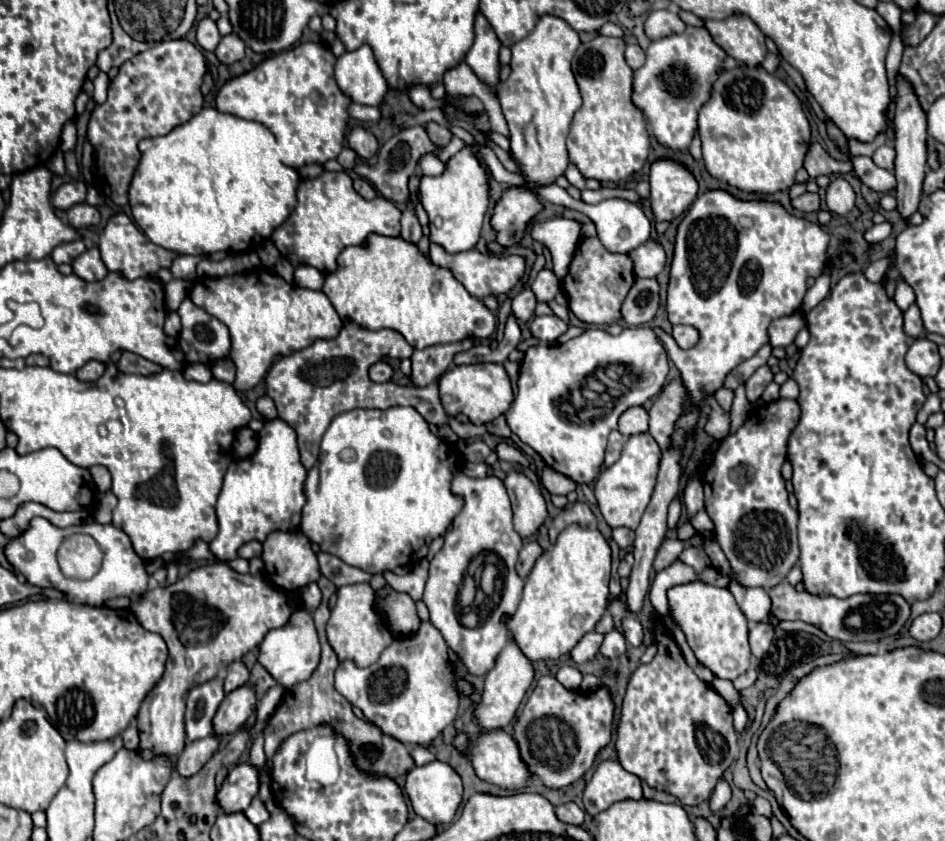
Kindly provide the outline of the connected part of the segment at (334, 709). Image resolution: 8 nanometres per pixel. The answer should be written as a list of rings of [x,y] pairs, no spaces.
[[[320,577],[318,579],[318,587],[322,591],[322,603],[310,615],[314,619],[314,625],[316,625],[316,631],[318,631],[318,637],[320,637],[320,647],[322,647],[320,665],[318,665],[318,669],[312,673],[312,677],[306,683],[300,683],[292,691],[286,691],[284,701],[278,705],[274,717],[268,721],[268,725],[264,729],[264,741],[266,741],[264,743],[264,751],[266,751],[266,757],[272,759],[272,755],[280,749],[280,745],[292,733],[298,733],[298,731],[304,731],[304,729],[314,729],[318,725],[330,725],[330,727],[338,727],[338,733],[348,741],[348,749],[350,749],[350,753],[354,757],[354,765],[360,769],[360,773],[366,773],[366,775],[372,775],[372,777],[398,779],[398,777],[410,773],[416,767],[414,759],[410,755],[410,749],[404,743],[400,743],[398,739],[382,733],[370,721],[356,719],[356,715],[352,713],[352,705],[344,697],[340,697],[338,691],[334,689],[334,671],[338,667],[338,657],[332,651],[332,647],[328,645],[328,641],[326,641],[324,627],[326,627],[328,617],[330,617],[328,601],[330,601],[332,593],[336,591],[336,585],[330,579]]]

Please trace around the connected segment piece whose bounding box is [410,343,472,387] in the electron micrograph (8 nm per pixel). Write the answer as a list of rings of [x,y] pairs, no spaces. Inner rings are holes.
[[[446,343],[432,345],[422,351],[414,351],[412,359],[412,381],[418,387],[430,385],[438,375],[442,375],[450,365],[456,353],[468,351],[472,343]]]

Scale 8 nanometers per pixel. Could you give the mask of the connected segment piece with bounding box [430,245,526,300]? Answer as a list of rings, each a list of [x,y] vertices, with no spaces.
[[[430,245],[430,257],[432,257],[434,265],[440,265],[440,267],[452,271],[452,275],[466,287],[466,291],[480,300],[487,296],[496,297],[512,291],[512,287],[524,277],[524,271],[526,271],[526,259],[522,255],[496,257],[490,253],[482,253],[478,249],[458,253],[458,255],[450,255],[438,245]]]

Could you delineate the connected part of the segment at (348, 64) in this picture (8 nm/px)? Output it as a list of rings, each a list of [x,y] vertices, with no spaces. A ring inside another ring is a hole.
[[[362,45],[360,49],[338,57],[334,77],[342,93],[350,97],[352,103],[380,107],[388,91],[384,75],[380,73],[380,67],[376,65],[376,59],[368,45]]]

